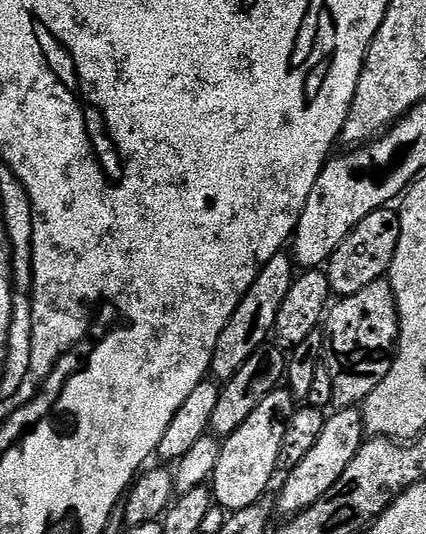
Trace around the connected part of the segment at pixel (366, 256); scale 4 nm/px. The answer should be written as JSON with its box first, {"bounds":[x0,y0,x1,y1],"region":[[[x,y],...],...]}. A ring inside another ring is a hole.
{"bounds":[326,207,400,298],"region":[[[385,207],[366,215],[366,219],[362,219],[346,239],[342,239],[328,261],[326,272],[333,294],[337,298],[358,295],[362,287],[370,287],[370,283],[381,280],[391,270],[399,238],[400,214],[395,208]]]}

